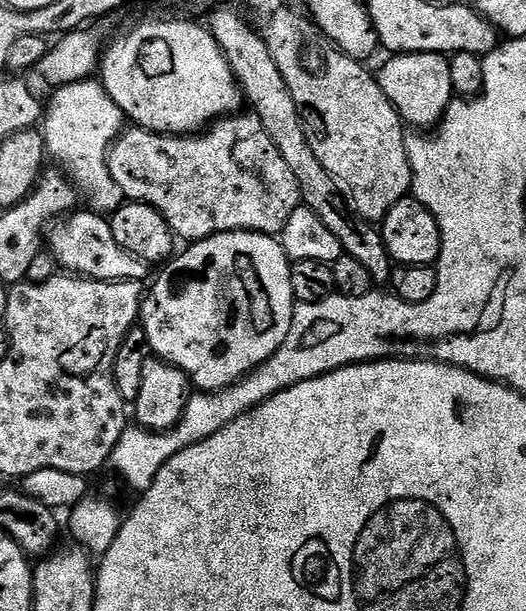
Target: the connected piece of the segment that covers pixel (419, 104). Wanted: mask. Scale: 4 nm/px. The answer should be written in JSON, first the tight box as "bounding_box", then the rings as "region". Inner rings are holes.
{"bounding_box":[376,54,456,127],"region":[[[395,54],[387,59],[376,77],[384,96],[388,96],[403,123],[407,127],[437,127],[456,98],[452,88],[450,58],[441,54]]]}

